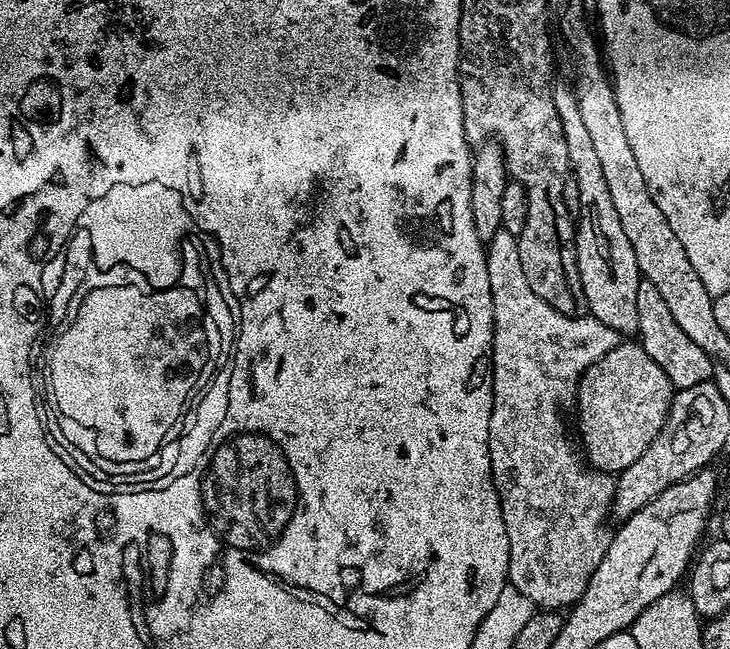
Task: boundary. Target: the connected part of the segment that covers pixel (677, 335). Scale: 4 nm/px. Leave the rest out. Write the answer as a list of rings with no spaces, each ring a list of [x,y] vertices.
[[[641,279],[638,286],[638,342],[646,350],[646,354],[650,354],[650,358],[654,358],[658,366],[662,366],[666,378],[670,378],[673,389],[707,384],[713,379],[712,360],[706,354],[706,350],[702,350],[702,346],[697,346],[682,331],[682,326],[674,322],[662,294],[658,294],[654,282],[646,279]]]

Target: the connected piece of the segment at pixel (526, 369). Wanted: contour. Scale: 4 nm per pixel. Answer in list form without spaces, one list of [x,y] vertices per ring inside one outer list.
[[[501,230],[486,242],[486,274],[490,274],[490,298],[492,299],[492,409],[490,410],[490,438],[488,439],[488,457],[492,467],[492,481],[502,506],[502,522],[506,522],[506,538],[510,542],[510,562],[508,563],[508,584],[518,590],[518,594],[526,594],[530,602],[540,610],[567,610],[575,604],[586,590],[594,570],[598,570],[598,562],[606,554],[614,532],[604,525],[604,519],[609,519],[612,510],[612,500],[616,497],[616,482],[609,473],[599,472],[589,466],[578,447],[577,441],[568,437],[570,424],[564,421],[564,411],[571,409],[576,403],[576,388],[580,385],[580,377],[586,369],[602,354],[610,354],[614,346],[622,343],[620,333],[615,332],[610,326],[602,326],[590,315],[567,316],[558,314],[554,306],[542,302],[534,290],[530,290],[530,282],[526,282],[526,274],[522,274],[522,258],[520,257],[520,241],[509,232]]]

